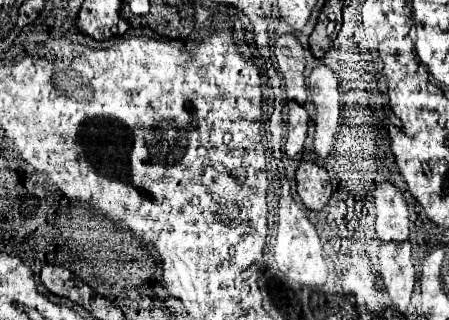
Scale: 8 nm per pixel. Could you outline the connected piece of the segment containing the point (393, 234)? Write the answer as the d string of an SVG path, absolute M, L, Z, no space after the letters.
M380 182L372 190L372 204L374 204L374 232L382 242L404 242L409 237L409 212L402 192L392 182Z

